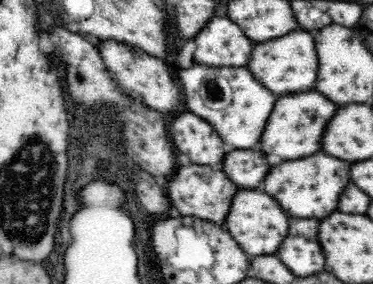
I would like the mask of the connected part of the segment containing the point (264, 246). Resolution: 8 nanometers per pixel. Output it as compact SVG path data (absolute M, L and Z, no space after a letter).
M240 190L236 192L236 200L232 200L230 214L226 216L226 226L228 232L232 232L232 238L240 242L240 248L246 254L264 256L274 254L280 248L282 240L288 234L288 216L268 194L258 190Z

